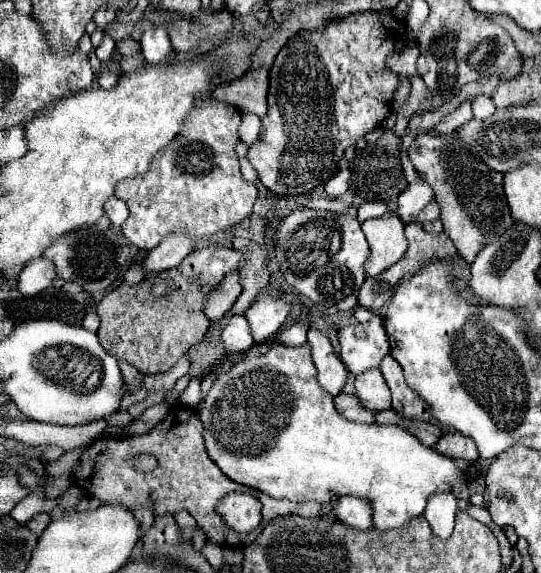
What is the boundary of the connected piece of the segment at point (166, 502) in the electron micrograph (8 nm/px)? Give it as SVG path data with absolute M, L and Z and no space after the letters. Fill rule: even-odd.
M172 405L174 409L168 411L168 415L146 435L138 437L122 437L122 439L110 439L102 437L96 439L78 459L74 467L74 479L80 487L84 487L90 495L100 499L102 505L122 505L130 511L138 511L146 499L150 501L150 507L154 509L154 515L164 513L176 513L186 509L196 521L200 531L206 535L210 543L222 545L222 547L246 547L254 541L262 525L250 533L234 533L224 519L214 511L220 497L232 491L250 493L260 497L262 501L262 515L266 517L278 517L278 515L294 515L298 513L298 503L286 501L286 499L272 499L252 487L234 483L228 479L218 465L208 457L204 449L202 439L202 421L198 417L196 409L184 409L184 405ZM148 453L158 459L158 467L150 473L140 473L130 465L130 459Z

